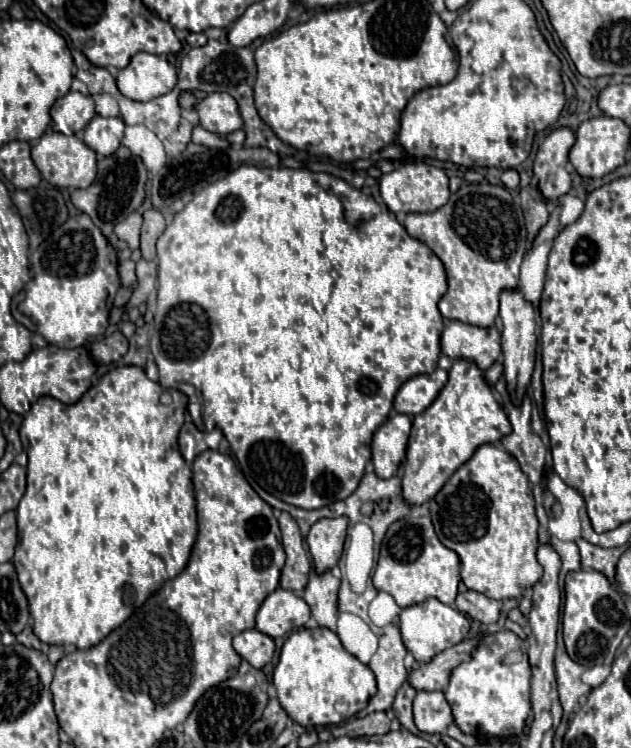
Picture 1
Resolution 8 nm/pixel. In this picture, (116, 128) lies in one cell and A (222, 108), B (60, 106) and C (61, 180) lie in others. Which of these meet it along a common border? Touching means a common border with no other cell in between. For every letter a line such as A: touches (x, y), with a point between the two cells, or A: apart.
A: apart
B: touches (87, 123)
C: touches (88, 146)

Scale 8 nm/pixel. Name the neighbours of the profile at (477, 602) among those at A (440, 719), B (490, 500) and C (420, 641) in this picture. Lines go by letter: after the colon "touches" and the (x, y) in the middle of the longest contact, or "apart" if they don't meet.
A: apart
B: touches (485, 595)
C: touches (463, 613)

